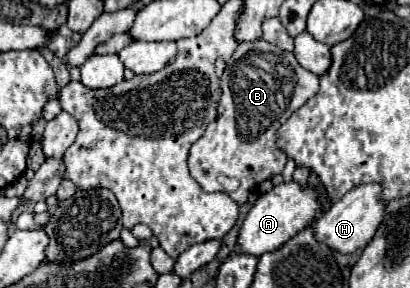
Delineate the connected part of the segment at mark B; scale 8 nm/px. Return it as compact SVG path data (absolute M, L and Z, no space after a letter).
M264 40L242 42L226 62L224 74L220 78L222 98L218 102L218 118L212 124L208 124L204 136L190 148L190 176L202 186L204 192L225 191L238 206L246 204L248 194L254 186L258 186L264 180L270 180L274 174L280 174L284 170L288 156L276 146L278 128L288 120L288 116L294 110L298 110L310 96L318 92L318 82L318 76L302 68L292 52L280 50L278 46L272 46Z

